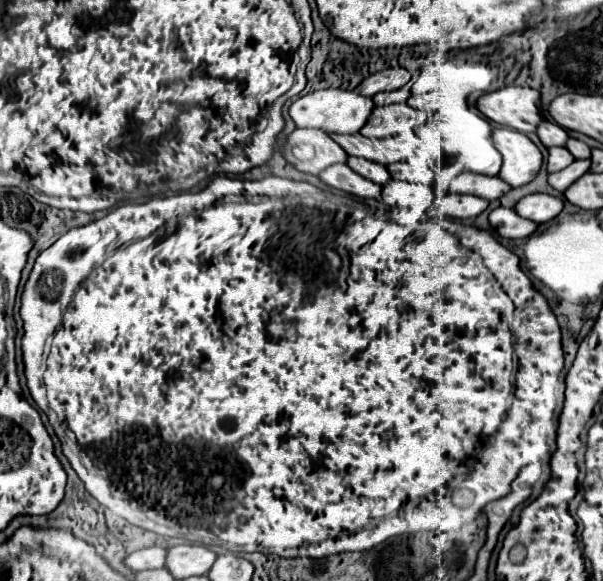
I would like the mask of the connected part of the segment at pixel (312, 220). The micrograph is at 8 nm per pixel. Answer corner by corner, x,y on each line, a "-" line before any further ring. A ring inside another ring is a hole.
437,41
437,42
431,42
431,44
428,44
428,53
427,53
427,55
426,55
426,60
428,60
428,63
426,63
426,64
425,64
425,65
423,65
423,67
422,67
422,68
421,68
421,69
420,69
420,72
423,72
423,74
425,74
425,76
427,76
427,82
429,82
429,84
427,84
427,90
415,90
415,88
413,88
413,82
415,82
415,80
414,80
414,81
412,81
412,82
411,82
411,87
408,87
408,86
404,86
404,87
403,87
403,88
407,88
407,90
409,90
409,92
411,92
411,96
409,96
409,98
413,98
413,100
411,100
411,104
409,104
409,102
401,102
401,103
395,103
395,104
407,104
407,105
408,105
408,106
411,106
411,108
415,108
415,110
419,110
419,124
417,124
417,126
415,126
415,128
413,128
413,130
407,130
407,132
401,132
401,134
395,134
395,136
413,136
413,134
415,134
415,136
417,136
417,146
419,146
419,148
417,148
417,150
415,150
415,148
413,148
413,150
411,150
411,152
409,152
409,154
407,154
407,160
405,160
405,161
404,161
404,162
409,162
409,164
411,164
411,166
417,166
417,168
419,168
419,170
421,170
421,172
425,172
425,174
429,174
429,176
433,176
433,184
419,184
419,186
431,186
431,188
433,188
433,194
435,194
435,200
433,200
433,206
431,206
431,208
427,208
427,210
421,210
421,208
397,208
397,206
387,206
387,204
385,204
385,205
386,205
386,208
385,208
385,210
376,210
376,214
375,214
375,212
373,212
373,216
371,216
371,212
369,212
369,210
365,210
365,208
363,208
363,206
357,206
357,204
353,204
353,202
347,202
347,198
343,198
343,196
339,196
339,194
337,194
337,196
335,196
335,194
331,194
331,192
323,192
323,190
319,190
319,188
317,188
317,186
313,186
313,184
309,184
309,182
297,182
297,180
289,180
289,178
279,178
279,176
267,176
267,178
263,178
263,180
257,180
257,182
249,182
249,180
237,180
237,178
227,178
227,176
215,176
215,178
213,178
213,180
211,180
211,184
209,184
209,186
207,186
207,188
203,188
203,190
201,190
201,192
183,192
183,194
177,194
177,196
171,196
171,198
151,198
151,200
149,200
149,202
145,202
145,204
125,204
125,206
119,206
119,208
115,208
115,210
113,210
113,212
109,212
109,214
107,214
107,216
103,216
103,218
99,218
99,220
95,220
95,222
89,222
89,224
85,224
85,226
79,226
79,228
73,228
73,230
69,230
69,232
65,232
65,234
63,234
63,236
61,236
61,238
59,238
59,240
57,240
57,242
55,242
55,244
53,244
53,246
49,246
49,248
47,248
47,250
43,250
43,252
41,252
41,254
39,254
39,258
37,258
37,260
35,260
35,264
33,264
33,270
31,270
31,274
29,274
29,280
27,280
27,284
25,284
25,288
23,288
23,294
21,294
21,310
19,310
19,314
21,314
21,320
23,320
23,330
25,330
25,332
23,332
23,342
21,342
21,348
25,348
25,350
23,350
23,364
25,364
25,378
27,378
27,386
29,386
29,392
31,392
31,398
33,398
33,400
35,400
35,402
47,402
47,400
49,400
49,406
47,406
47,418
49,418
49,424
55,424
55,420
57,420
57,418
59,418
59,422
61,422
61,424
63,424
63,428
65,428
65,434
63,434
63,440
61,440
61,448
63,448
63,454
65,454
65,456
67,456
67,460
69,460
69,464
71,464
71,468
73,468
73,470
75,470
75,472
77,472
77,476
79,476
79,478
81,478
81,482
83,482
83,484
85,484
85,488
87,488
87,492
89,492
89,494
91,494
91,496
93,496
93,498
97,498
97,500
99,500
99,502
101,502
101,504
103,504
103,506
107,506
107,508
109,508
109,510
113,510
113,512
115,512
115,514
119,514
119,516
123,516
123,518
127,518
127,520
129,520
129,522
133,522
133,524
136,524
136,530
139,530
139,534
141,534
141,536
139,536
139,538
141,538
141,542
143,542
143,534
145,534
145,536
147,536
147,546
145,546
145,548
146,548
146,547
151,547
151,546
154,546
154,545
155,545
155,544
153,544
153,534
157,534
157,536
161,536
161,544
156,544
156,545
159,545
159,546
162,546
162,547
165,547
165,548
167,548
167,547
170,547
170,546
174,546
174,545
178,545
178,544
181,544
181,543
185,543
185,542
190,542
190,543
195,543
195,542
196,542
196,543
197,543
197,544
204,544
204,545
205,545
205,546
215,546
215,544
217,544
217,546
223,546
223,548
227,548
227,550
233,550
233,552
263,552
263,554
277,554
277,552
279,552
279,554
277,554
277,556
281,556
281,558
295,558
295,556
307,556
307,558
325,558
325,556
331,556
331,554
341,554
341,552
363,552
363,550
371,550
371,548
373,548
373,546
377,546
377,544
381,544
381,542
385,542
385,540
387,540
387,538
391,538
391,536
399,536
399,534
421,534
421,536
423,536
423,544
425,544
425,546
427,546
427,548
428,548
428,551
429,551
429,550
430,550
430,554
433,554
433,546
435,546
435,548
437,548
437,550
441,550
441,552
443,552
443,550
445,550
445,548
447,548
447,542
449,542
449,534
453,534
453,532
459,532
459,528
461,528
461,526
465,526
465,524
469,524
469,522
473,522
473,520
475,520
475,518
477,518
477,516
479,516
479,512
481,512
481,510
483,510
483,508
485,508
485,506
487,506
487,504
489,504
489,502
495,502
495,500
497,500
497,498
503,498
503,496
507,496
507,494
509,494
509,492
511,492
511,482
513,482
513,480
515,480
515,478
517,478
517,474
519,474
519,470
521,470
521,468
523,468
523,466
527,466
527,464
531,464
531,462
539,462
539,460
541,460
541,456
543,456
543,455
544,455
544,454
548,454
548,453
549,453
549,440
547,440
547,438
549,438
549,426
551,426
551,420
553,420
553,412
555,412
555,413
554,413
554,425
555,425
555,427
557,427
557,426
558,426
558,421
557,421
557,420
556,420
556,417
555,417
555,415
556,415
556,414
557,414
557,412
558,412
558,408
560,408
560,407
562,407
562,408
563,408
563,403
564,403
564,401
563,401
563,402
561,402
561,401
560,401
560,398
561,398
561,397
562,397
562,396
563,396
563,395
564,395
564,392
555,392
555,388
557,388
557,376
559,376
559,372
561,372
561,368
563,368
563,348
561,348
561,330
559,330
559,324
557,324
557,318
555,318
555,314
553,314
553,312
551,312
551,308
549,308
549,304
547,304
547,300
545,300
545,296
543,296
543,294
541,294
541,292
539,292
539,290
535,290
535,288
533,288
533,284
531,284
531,280
529,280
529,278
527,278
527,276
525,276
525,272
523,272
523,270
521,270
521,266
519,266
519,258
517,258
517,256
515,256
515,254
513,254
513,252
511,252
511,250
507,250
507,248
505,248
505,246
501,246
501,244
499,244
499,242
497,242
497,240
495,240
495,238
493,238
493,236
491,236
491,234
489,234
489,232
487,232
487,230
479,230
479,228
475,228
475,226
465,226
465,224
461,224
461,222
457,222
457,220
459,220
459,218
445,218
445,216
443,216
443,214
441,214
441,210
439,210
439,204
441,204
441,198
445,198
445,196
447,196
447,194
458,194
458,193
450,193
450,192
451,192
451,190
449,190
449,189
450,189
450,180
449,180
449,179
450,179
450,178
451,178
451,176
449,176
449,164
451,164
451,158
453,158
453,156
451,156
451,154
449,154
449,152
455,152
455,148
457,148
457,152
459,152
459,146
465,146
465,144
469,144
469,142
475,142
475,140
491,140
491,142
492,142
492,139
491,139
491,131
492,131
492,128
491,128
491,122
490,122
490,121
489,121
489,120
488,120
488,119
487,119
487,118
480,118
480,117
484,117
484,116
483,116
483,115
482,115
482,114
481,114
481,113
480,113
480,112
479,112
479,111
478,111
478,110
475,110
475,102
467,102
467,98
468,98
468,96
469,96
469,95
470,95
470,94
472,94
472,93
473,93
473,92
476,92
476,99
478,99
478,97
479,97
479,96
480,96
480,95
483,95
483,94
485,94
485,93
487,93
487,92
490,92
490,91
491,91
491,85
490,85
490,82
489,82
489,81
482,81
482,75
468,75
468,74
469,74
469,73
470,73
470,72
469,72
469,71
455,71
455,70
453,70
453,69
447,69
447,58
448,58
448,57
451,57
451,54
452,54
452,55
453,55
453,53
454,53
454,52
456,52
456,51
458,51
458,50
451,50
451,51
449,51
449,52
447,52
447,53
445,53
445,52
442,52
442,51
441,51
441,50
440,50
440,41
-
51,334
53,334
53,346
51,346
51,350
49,350
49,356
47,356
47,368
45,368
45,374
43,374
43,354
47,354
47,338
49,338
49,336
51,336
-
513,352
515,352
515,354
517,354
517,358
518,358
518,361
519,361
519,368
517,368
517,374
515,374
515,376
512,376
512,377
511,377
511,370
513,370
-
509,410
513,410
513,420
507,420
507,412
509,412

